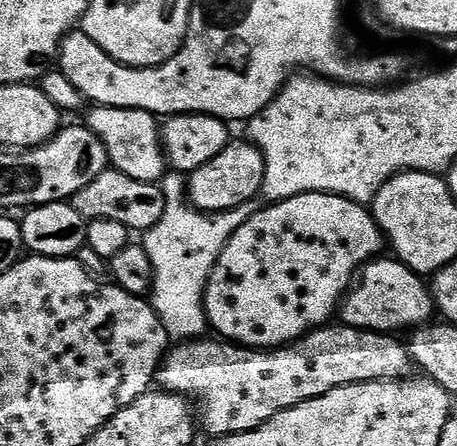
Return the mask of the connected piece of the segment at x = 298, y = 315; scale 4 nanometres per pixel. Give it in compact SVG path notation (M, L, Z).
M299 194L293 198L287 198L281 202L273 202L271 204L265 205L264 207L257 209L254 216L250 216L250 220L246 220L246 224L242 224L242 228L238 228L238 232L234 232L234 236L226 244L226 248L222 252L222 256L217 260L216 267L212 269L212 274L208 278L208 287L204 289L204 310L208 313L208 324L209 327L214 331L217 330L219 337L221 339L227 340L229 343L235 344L241 348L251 348L252 350L274 350L281 346L286 346L289 344L295 344L297 340L304 337L311 330L318 330L322 326L327 326L337 317L338 311L340 309L340 303L345 294L348 293L350 287L353 285L354 279L359 275L361 269L368 265L369 262L373 261L381 253L380 245L383 247L385 245L386 239L381 231L381 228L376 219L372 217L371 209L367 205L355 202L349 198L343 198L337 194Z

